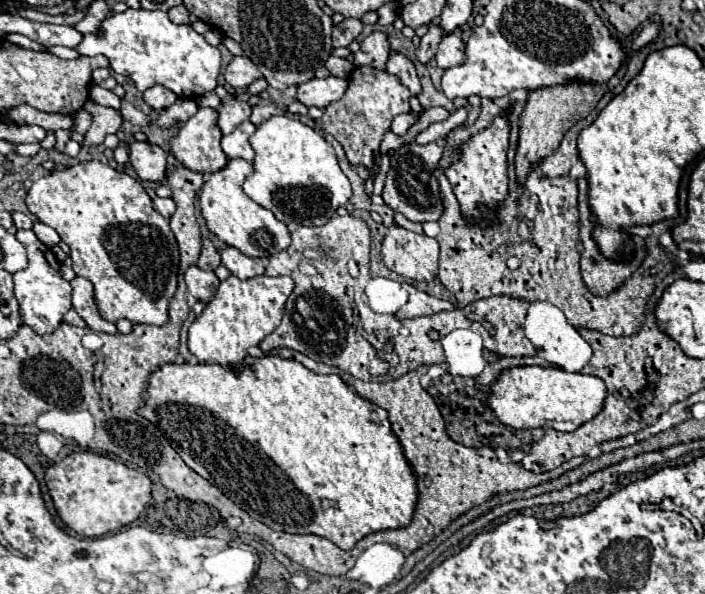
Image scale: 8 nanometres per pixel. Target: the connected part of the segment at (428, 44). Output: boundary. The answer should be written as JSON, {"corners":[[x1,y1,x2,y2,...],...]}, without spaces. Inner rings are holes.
{"corners":[[432,22,430,30,422,36,420,46,416,48,416,60,422,62,422,64,428,64,434,58,434,54,436,54,440,38,442,38,442,28,436,22]]}

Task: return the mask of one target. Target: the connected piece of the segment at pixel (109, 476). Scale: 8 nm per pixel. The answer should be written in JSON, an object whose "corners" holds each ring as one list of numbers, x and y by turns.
{"corners":[[72,452,62,462,52,464,46,470,46,486,62,522,68,528,72,528,76,534,88,536,88,538,98,538,98,536,104,536,106,532,116,532,118,526,132,524,152,498,150,496,152,484,146,474,140,474,138,470,132,470,118,460,112,460,102,454,94,454,94,452]]}

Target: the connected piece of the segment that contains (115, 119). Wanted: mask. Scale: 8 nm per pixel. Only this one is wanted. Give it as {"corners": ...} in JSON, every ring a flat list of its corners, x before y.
{"corners":[[86,102,84,108,94,116,92,126,84,134,84,142,82,142,84,148,92,148,92,146,102,144,108,134,118,134,120,126,122,126,122,116,118,110,108,108,108,106,100,106,96,102]]}

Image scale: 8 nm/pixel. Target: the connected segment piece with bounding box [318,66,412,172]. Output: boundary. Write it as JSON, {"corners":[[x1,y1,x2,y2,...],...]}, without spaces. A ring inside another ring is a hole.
{"corners":[[356,66,350,74,344,96,328,104,318,126,342,144,346,158,352,166,364,166,372,172,382,138,390,130,394,116,410,112,410,96,412,94,406,90,406,86,402,86,392,74,384,70,374,70,372,66]]}

